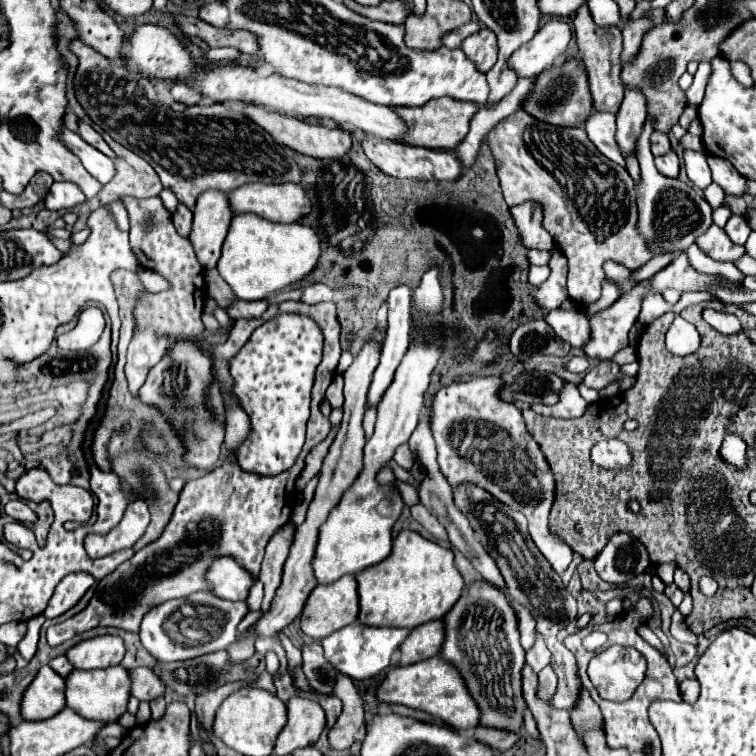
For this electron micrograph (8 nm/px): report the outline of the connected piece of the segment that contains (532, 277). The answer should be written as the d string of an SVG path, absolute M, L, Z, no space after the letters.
M531 266L529 268L529 282L543 284L549 278L549 266Z

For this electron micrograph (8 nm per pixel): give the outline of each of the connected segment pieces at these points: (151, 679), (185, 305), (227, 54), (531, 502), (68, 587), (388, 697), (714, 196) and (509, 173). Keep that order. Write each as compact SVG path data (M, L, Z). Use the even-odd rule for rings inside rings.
M133 668L129 670L129 674L131 674L131 696L149 702L165 694L165 684L159 680L159 676L153 674L151 668Z
M125 196L121 198L125 204L129 218L131 218L131 248L133 254L137 256L139 264L147 270L153 270L161 274L169 282L169 292L161 294L141 294L137 298L133 316L135 316L135 332L127 350L127 366L125 366L125 376L129 380L129 392L133 396L139 394L139 388L145 384L149 370L161 362L163 356L169 354L175 342L195 342L201 344L201 334L205 330L201 322L203 314L203 302L205 302L205 276L203 268L195 258L193 246L187 238L179 236L173 228L171 222L171 212L163 206L161 198L131 198ZM153 216L153 232L163 232L163 234L145 234L143 236L143 220ZM195 290L197 290L197 300L195 300Z
M213 48L207 52L207 62L219 62L219 60L235 60L241 52L237 48Z
M501 376L473 378L469 382L445 386L435 394L435 400L431 404L431 430L433 430L435 442L437 442L437 462L439 462L443 476L449 480L449 484L473 482L473 484L485 488L487 492L491 492L497 500L501 500L509 508L523 512L529 522L529 534L531 534L535 546L549 560L553 570L557 574L563 574L567 570L567 566L571 564L573 550L561 538L557 538L549 532L549 512L551 512L551 506L555 500L553 472L551 472L539 444L533 440L533 436L529 436L521 410L515 404L501 400L501 384L505 384Z
M71 572L71 574L67 574L61 580L61 584L57 584L43 616L55 618L55 616L67 612L71 606L75 606L81 600L81 596L93 584L95 584L95 580L93 580L93 576L89 576L89 572Z
M439 656L389 670L385 680L377 688L375 696L377 696L377 702L381 702L381 704L403 704L407 708L423 710L423 712L435 716L437 720L449 724L455 730L475 728L479 722L479 714L481 714L475 700L469 696L465 682L463 682L461 674L457 672L457 668L453 664L441 660Z
M715 184L707 186L703 192L705 192L705 200L711 204L711 208L719 208L723 204L723 200L725 200L725 192L721 192Z
M517 110L513 116L497 122L489 134L487 140L493 148L493 156L499 164L497 174L501 180L501 190L505 196L505 202L509 206L517 206L525 200L537 200L543 204L543 226L553 236L557 248L567 256L569 260L569 276L567 276L567 290L569 296L577 306L587 306L595 302L601 296L601 282L605 278L603 262L615 260L625 264L629 270L635 270L643 266L647 260L651 260L651 254L643 242L643 238L637 234L637 204L635 204L635 182L629 176L627 168L611 162L605 158L597 148L593 148L593 142L589 140L583 126L579 128L563 128L545 124L525 110Z

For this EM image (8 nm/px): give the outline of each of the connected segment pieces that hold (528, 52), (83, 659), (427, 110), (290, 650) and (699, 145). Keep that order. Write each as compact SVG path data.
M551 18L545 26L537 30L537 36L515 50L509 58L509 66L515 68L519 76L535 76L551 68L555 58L561 56L571 40L571 28L559 18Z
M97 636L79 642L65 656L79 670L97 670L119 664L125 656L125 646L117 636Z
M447 96L447 98L433 98L429 100L429 104L423 104L421 108L393 108L393 110L405 120L405 126L409 128L409 144L453 150L467 136L469 122L477 112L477 104Z
M279 632L279 640L281 640L281 646L283 646L285 652L287 652L287 662L289 662L289 668L287 668L287 670L289 670L289 674L291 674L291 668L301 666L301 650L293 646L293 642L285 636L285 632Z
M688 132L682 137L680 143L685 149L691 149L695 151L700 150L705 151L701 137L691 135Z

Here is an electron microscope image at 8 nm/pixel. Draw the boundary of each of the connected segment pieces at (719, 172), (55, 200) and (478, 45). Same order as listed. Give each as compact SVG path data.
M707 156L707 162L713 172L713 182L717 182L727 194L745 194L745 178L733 168L733 164L729 164L729 160L721 160L719 156Z
M54 182L47 193L44 204L49 210L69 210L85 202L83 192L73 182Z
M477 30L463 40L461 50L477 62L481 72L487 73L497 61L497 38L493 30Z

